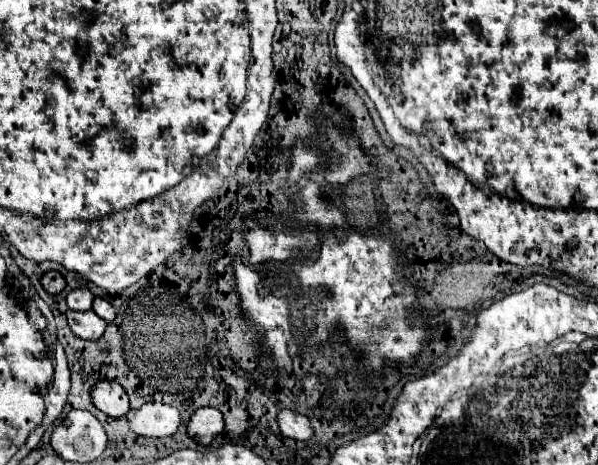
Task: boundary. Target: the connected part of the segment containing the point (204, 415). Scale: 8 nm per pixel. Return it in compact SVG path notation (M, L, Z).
M203 407L193 413L187 433L195 443L211 445L215 441L215 437L223 433L223 429L225 429L223 413L213 407Z

